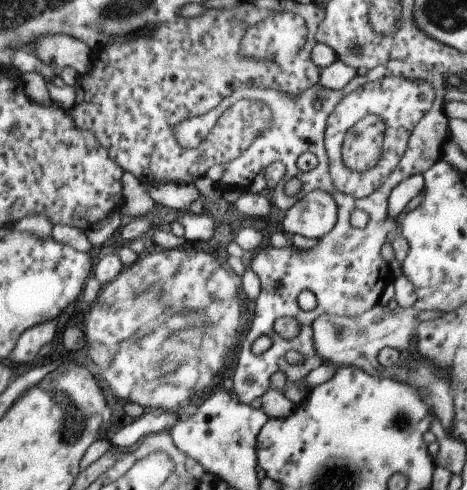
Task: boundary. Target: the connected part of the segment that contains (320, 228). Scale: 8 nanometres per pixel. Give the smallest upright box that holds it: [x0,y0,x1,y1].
[281,189,337,239]

